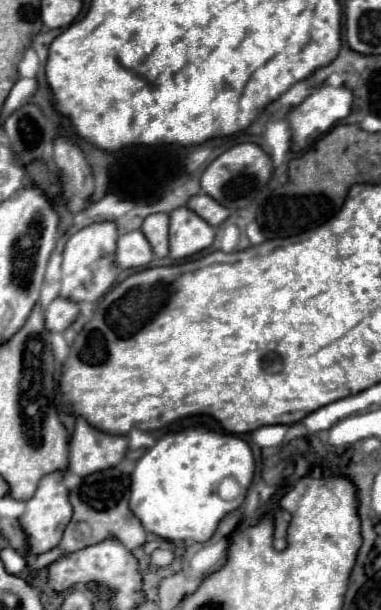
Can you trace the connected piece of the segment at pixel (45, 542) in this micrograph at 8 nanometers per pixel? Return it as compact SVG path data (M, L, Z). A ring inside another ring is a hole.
M52 472L38 484L36 494L26 502L26 512L20 516L20 524L26 532L28 546L32 554L42 554L52 550L68 526L72 518L72 506L70 506L70 488L66 486L66 472Z

